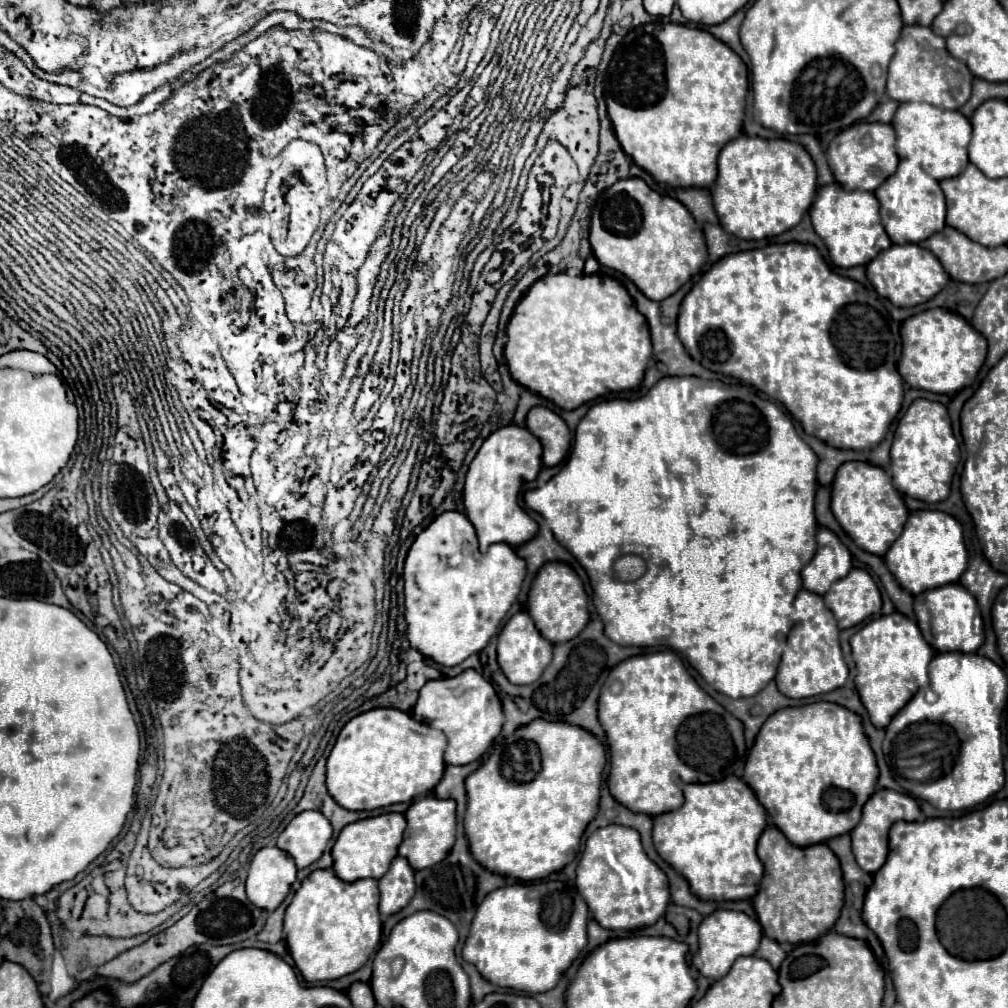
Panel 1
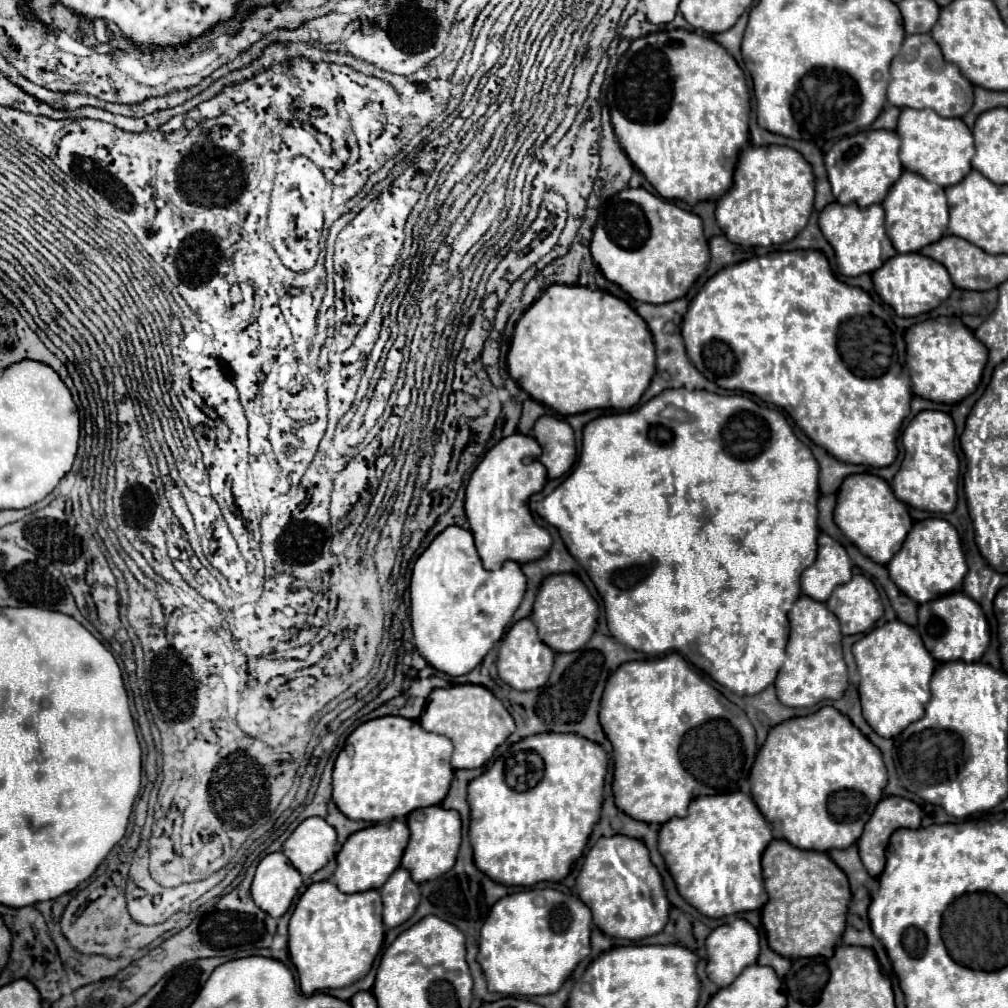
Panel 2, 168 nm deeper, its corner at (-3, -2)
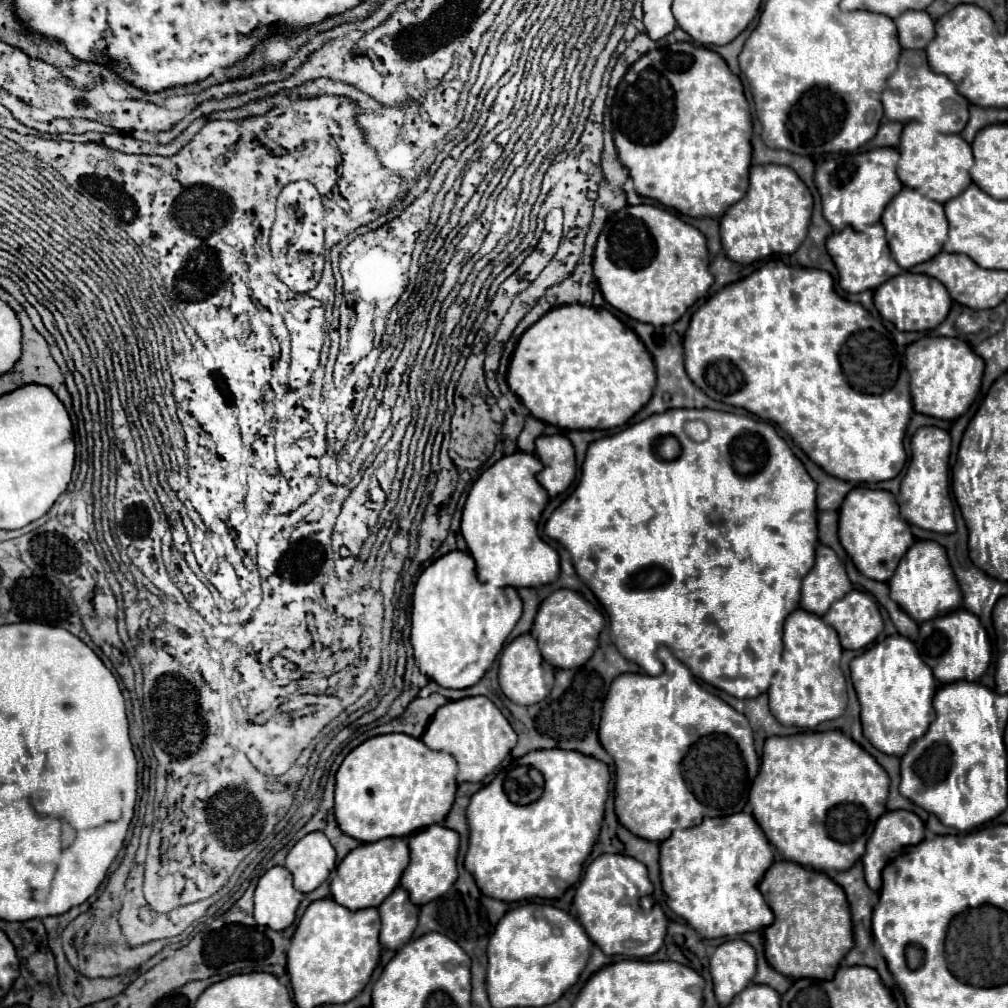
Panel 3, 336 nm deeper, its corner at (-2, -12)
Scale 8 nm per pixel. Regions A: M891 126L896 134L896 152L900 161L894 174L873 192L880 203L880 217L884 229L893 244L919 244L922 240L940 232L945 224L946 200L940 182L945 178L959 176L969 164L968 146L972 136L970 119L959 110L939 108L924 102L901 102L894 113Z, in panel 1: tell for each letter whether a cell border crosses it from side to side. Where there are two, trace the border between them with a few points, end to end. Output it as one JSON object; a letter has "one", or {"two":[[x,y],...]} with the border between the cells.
{"A":{"two":[[900,160],[910,159],[936,179],[941,180]]}}

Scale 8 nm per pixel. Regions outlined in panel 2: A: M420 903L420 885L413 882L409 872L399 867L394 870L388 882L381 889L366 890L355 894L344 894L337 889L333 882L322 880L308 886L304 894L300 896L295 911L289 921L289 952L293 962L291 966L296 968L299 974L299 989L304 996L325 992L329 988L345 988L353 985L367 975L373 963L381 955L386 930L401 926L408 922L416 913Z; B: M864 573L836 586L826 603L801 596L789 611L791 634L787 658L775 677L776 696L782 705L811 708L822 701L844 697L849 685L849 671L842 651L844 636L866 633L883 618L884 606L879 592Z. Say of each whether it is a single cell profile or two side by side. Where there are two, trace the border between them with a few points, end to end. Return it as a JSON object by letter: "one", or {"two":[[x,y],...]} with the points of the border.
{"A":{"two":[[378,891],[382,902],[381,920],[387,929]]},"B":{"two":[[826,603],[826,607],[836,617],[840,631],[844,635]]}}

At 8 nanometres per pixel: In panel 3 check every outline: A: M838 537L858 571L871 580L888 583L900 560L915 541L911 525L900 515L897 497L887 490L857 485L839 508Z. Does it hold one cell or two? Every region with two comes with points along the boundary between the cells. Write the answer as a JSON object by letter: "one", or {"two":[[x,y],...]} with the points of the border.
{"A":"one"}

